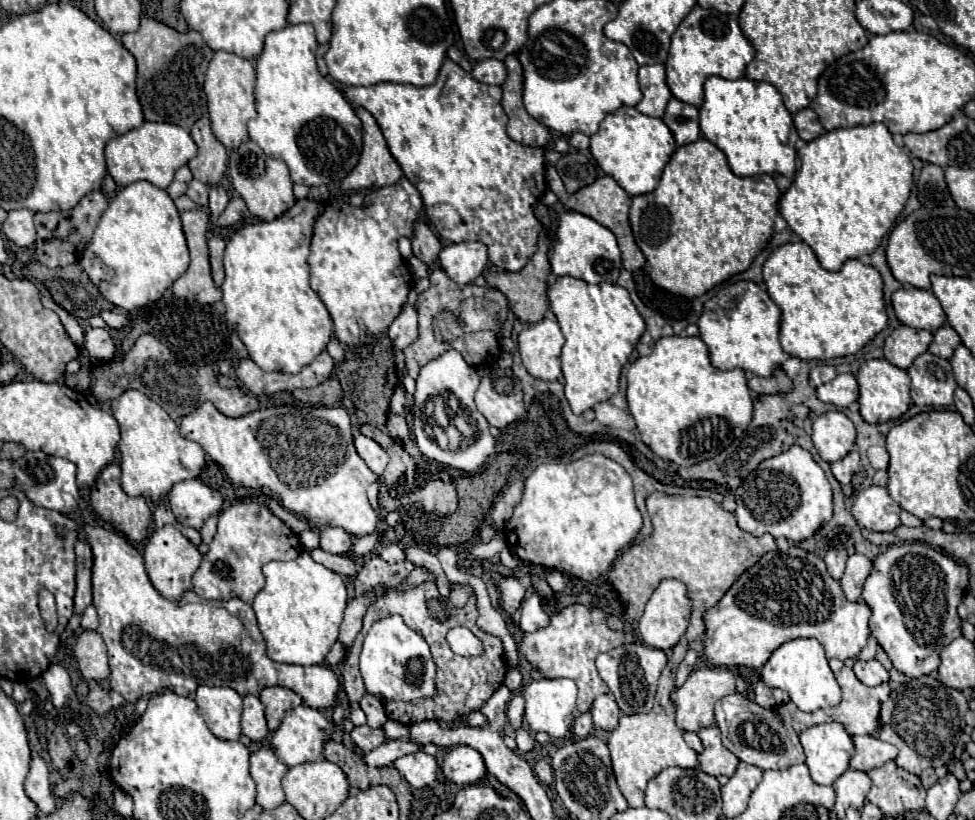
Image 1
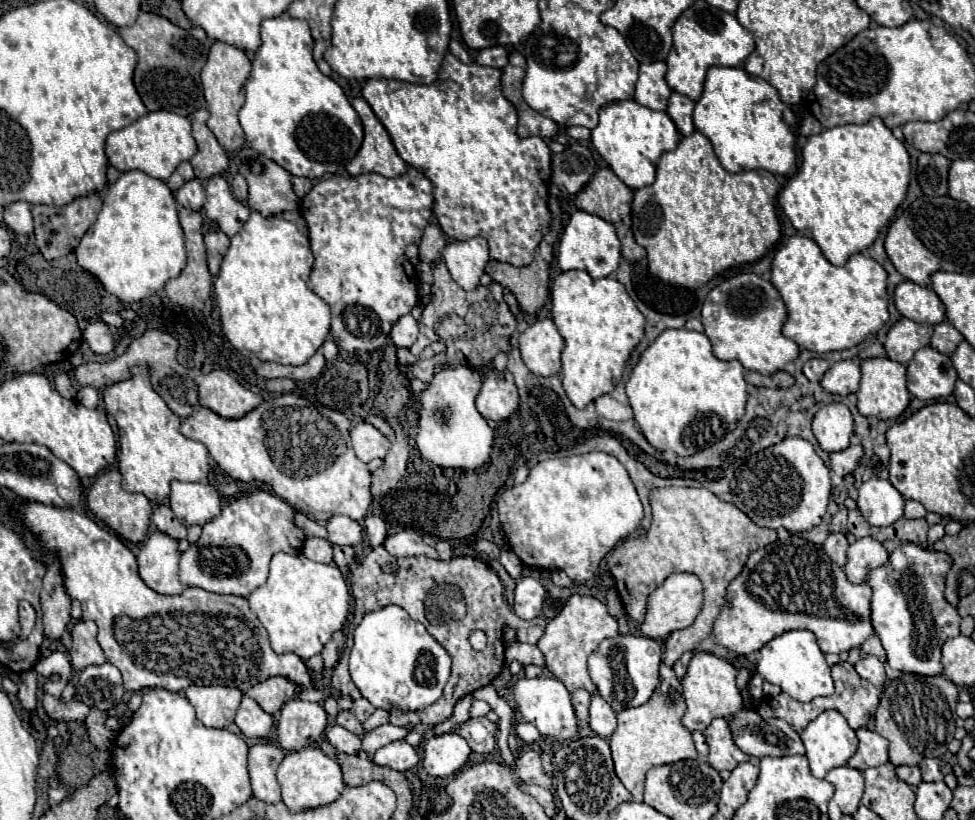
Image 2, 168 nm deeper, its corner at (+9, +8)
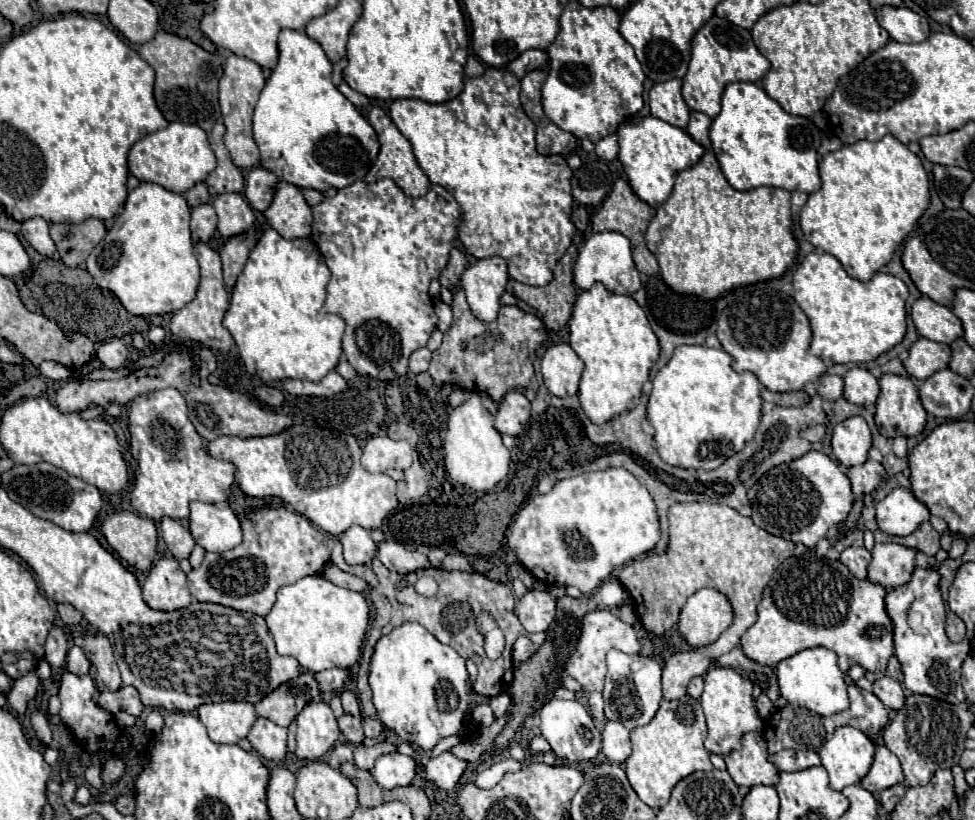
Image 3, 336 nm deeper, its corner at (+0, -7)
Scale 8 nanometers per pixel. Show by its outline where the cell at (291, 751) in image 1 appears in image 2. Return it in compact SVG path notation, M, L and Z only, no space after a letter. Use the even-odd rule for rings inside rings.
M291 699L283 705L275 723L279 745L285 751L313 747L327 727L327 713L319 703Z

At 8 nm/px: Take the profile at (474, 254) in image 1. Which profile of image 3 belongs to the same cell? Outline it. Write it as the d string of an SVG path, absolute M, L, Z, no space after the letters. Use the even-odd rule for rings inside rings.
M500 256L478 260L476 264L466 268L466 272L462 274L462 288L466 290L466 298L468 298L470 310L474 312L474 316L478 320L494 322L498 318L500 296L506 290L506 282L508 282L508 266L506 266L506 260L502 260Z

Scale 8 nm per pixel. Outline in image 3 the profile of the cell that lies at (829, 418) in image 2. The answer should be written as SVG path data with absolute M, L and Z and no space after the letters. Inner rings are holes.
M852 416L834 428L832 448L840 464L848 468L864 464L870 446L872 446L872 434L862 416Z

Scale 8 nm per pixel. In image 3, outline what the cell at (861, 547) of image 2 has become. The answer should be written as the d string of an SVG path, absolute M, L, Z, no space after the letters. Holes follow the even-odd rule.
M876 544L872 550L872 562L868 568L868 580L878 582L884 588L896 588L912 578L916 566L916 548L902 544Z

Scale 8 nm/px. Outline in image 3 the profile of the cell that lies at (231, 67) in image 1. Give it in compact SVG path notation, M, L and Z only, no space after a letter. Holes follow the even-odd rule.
M230 54L224 66L224 76L220 80L220 110L222 110L222 118L224 118L224 126L226 126L226 134L224 134L224 144L232 156L232 162L238 168L254 168L260 160L258 154L258 146L252 138L252 114L254 114L254 106L260 98L260 92L266 84L266 76L262 72L262 68L242 56Z

